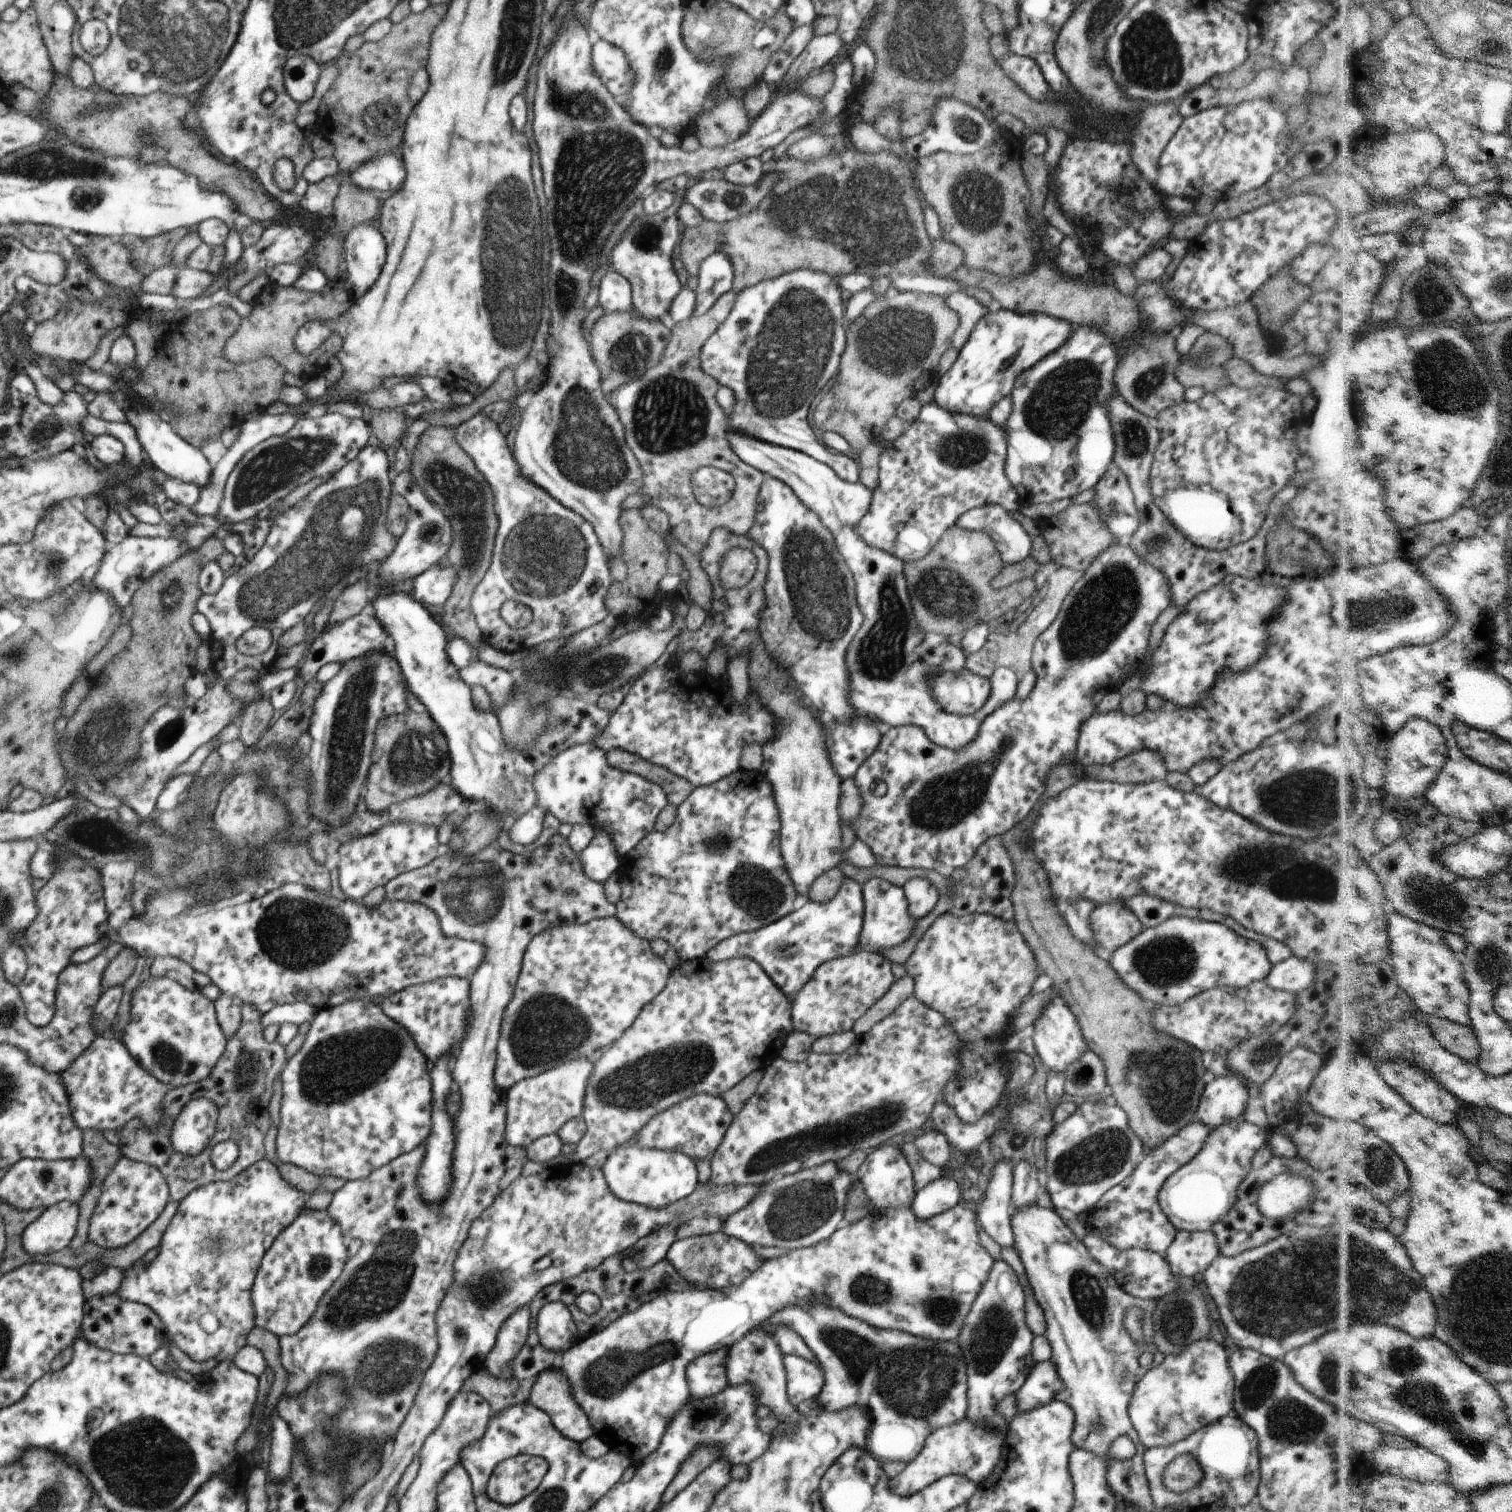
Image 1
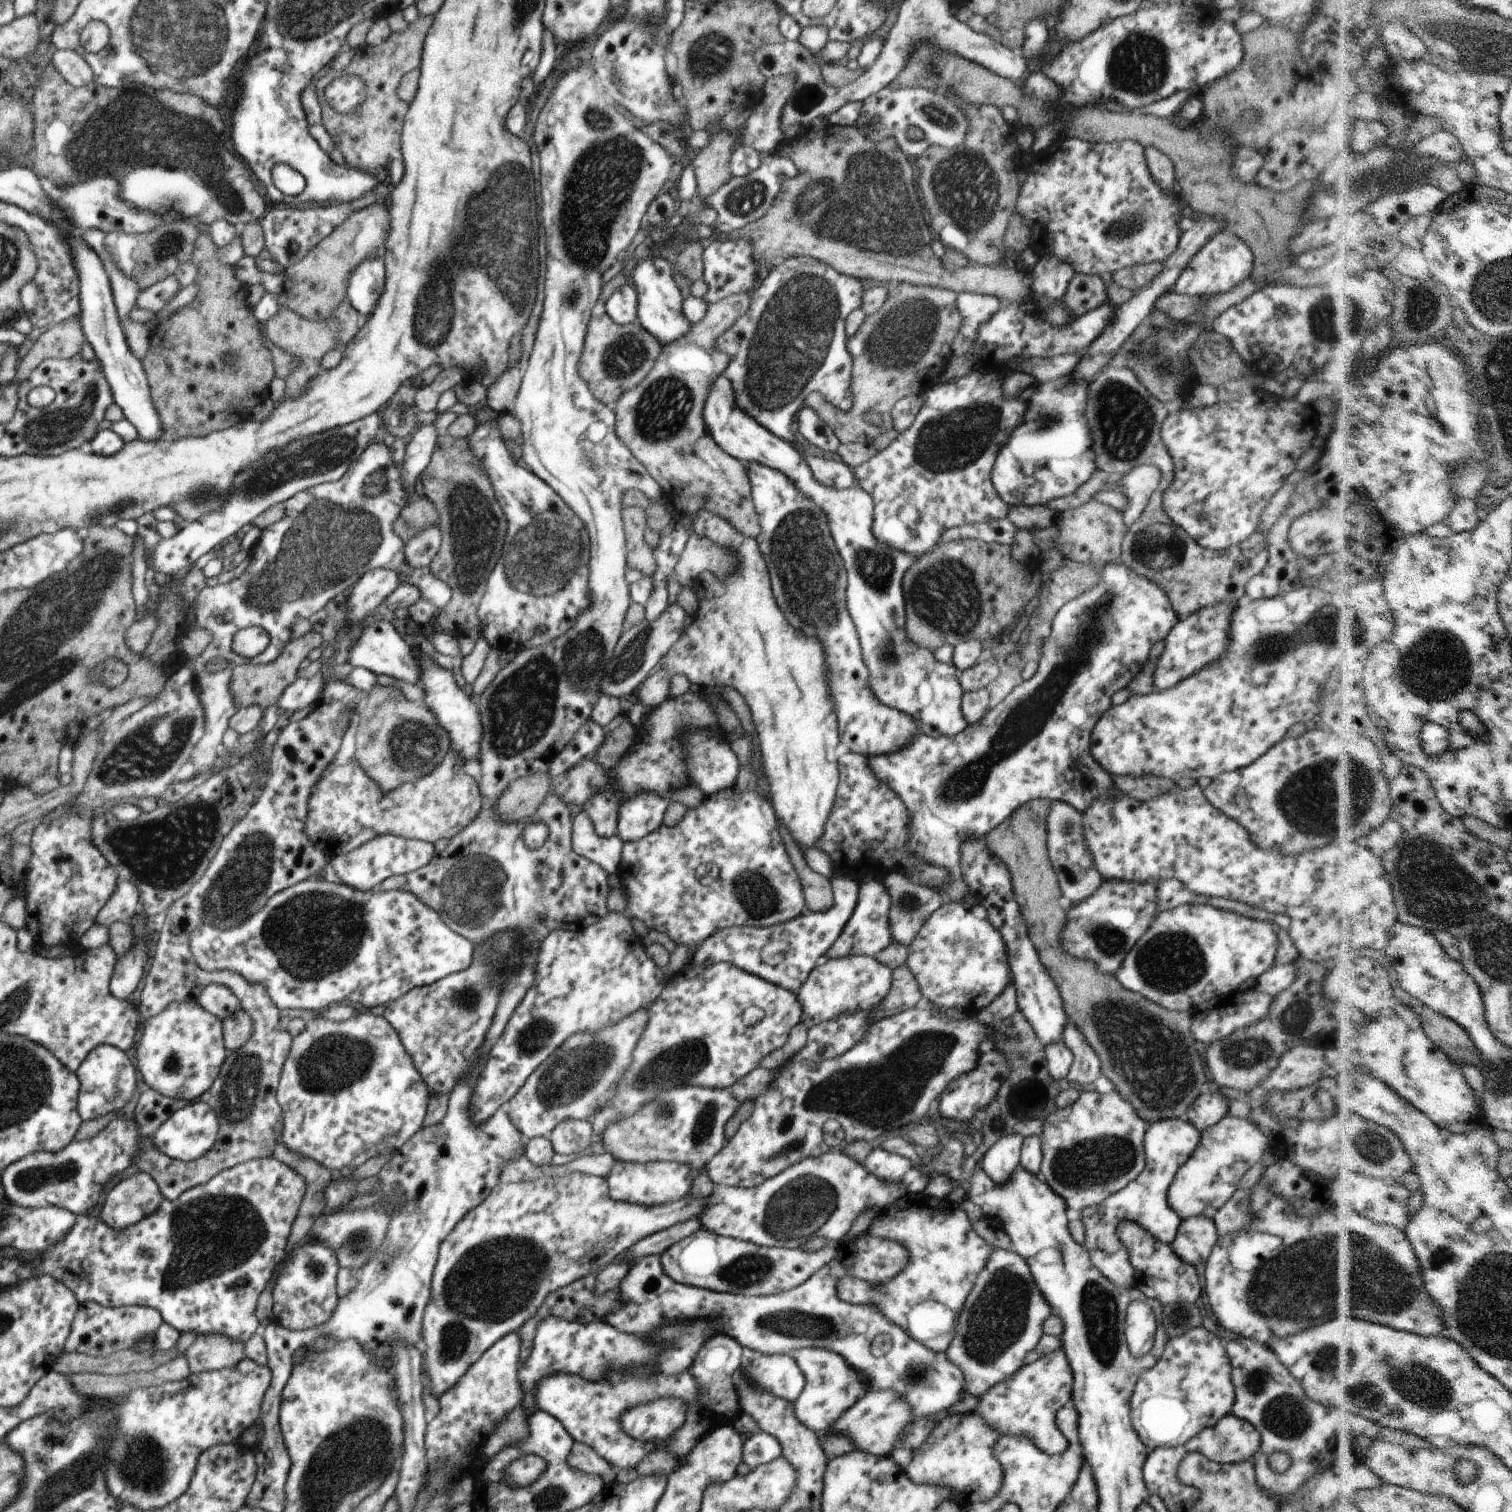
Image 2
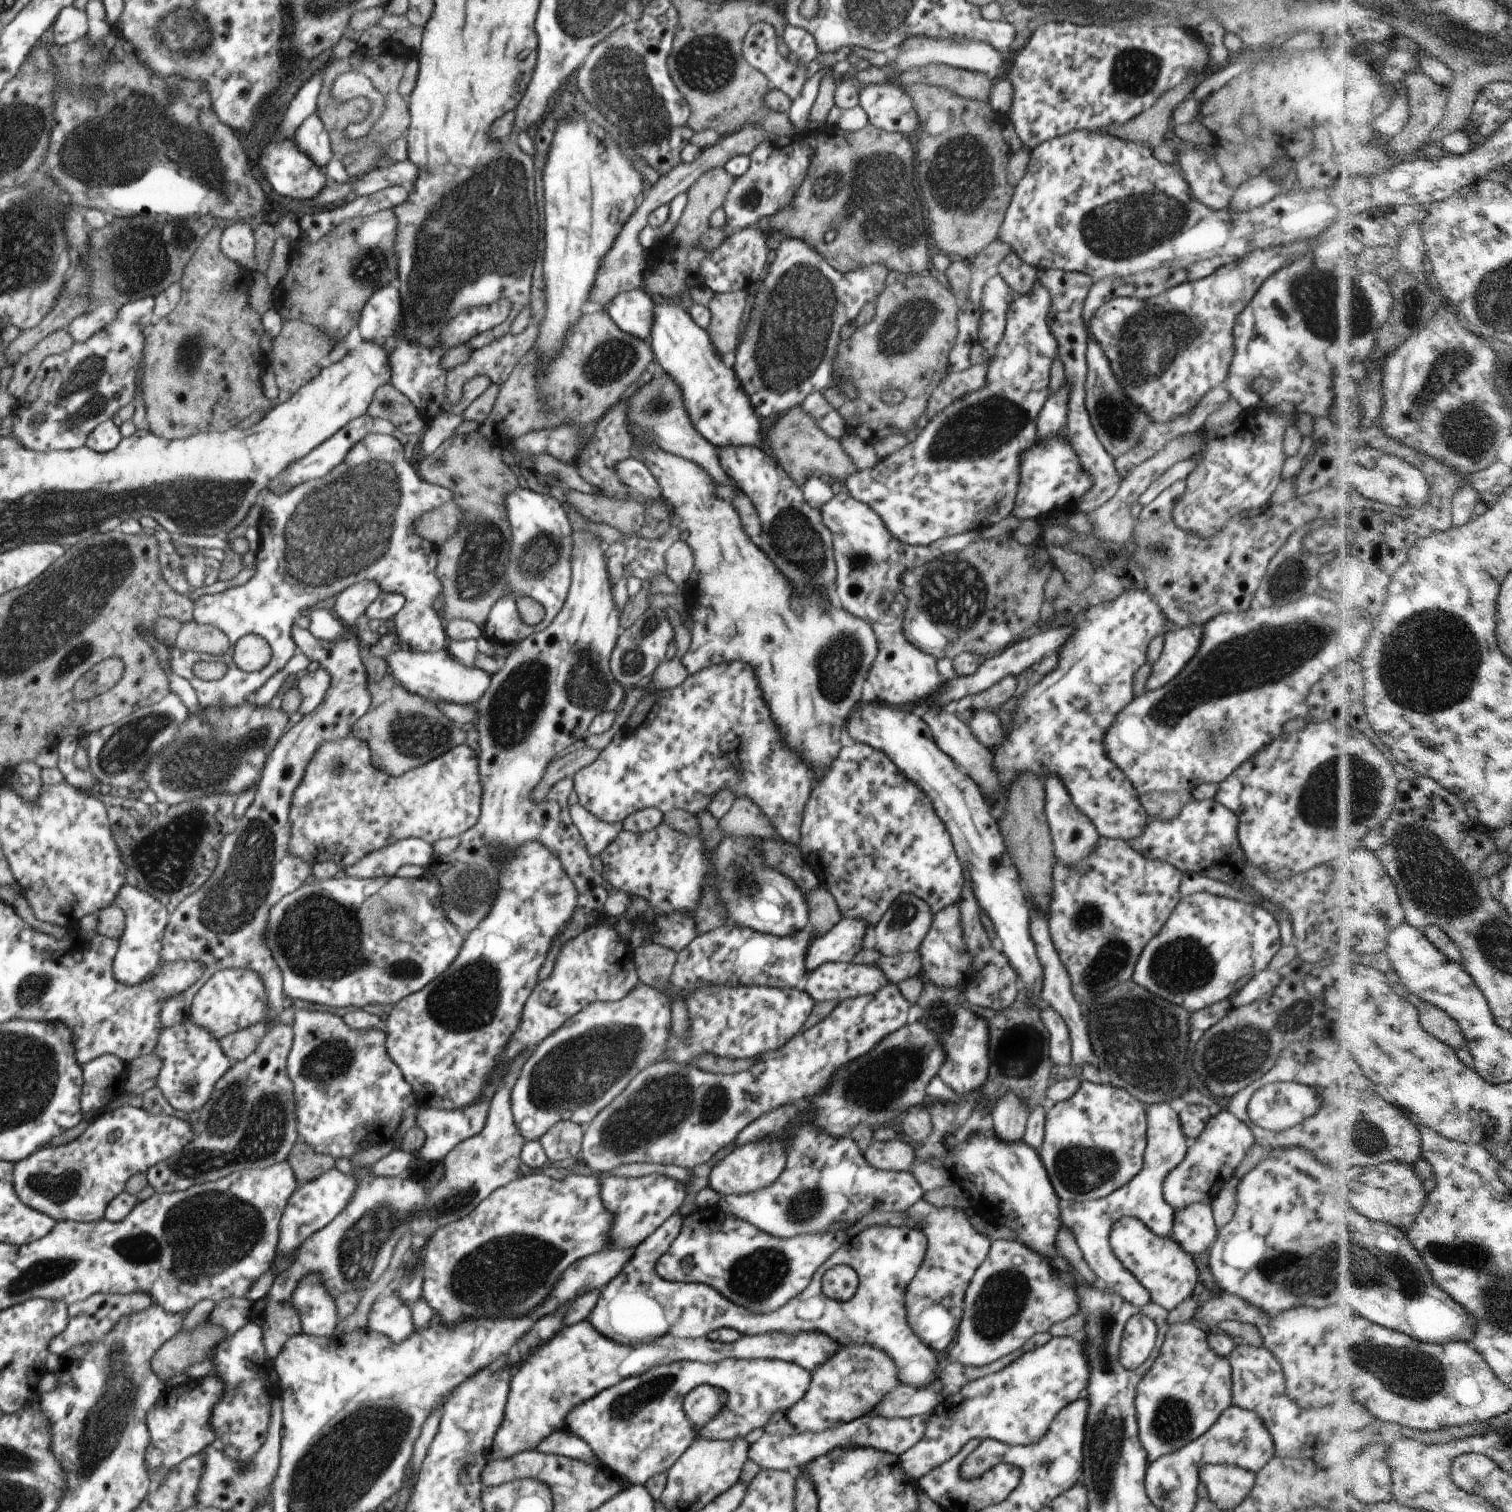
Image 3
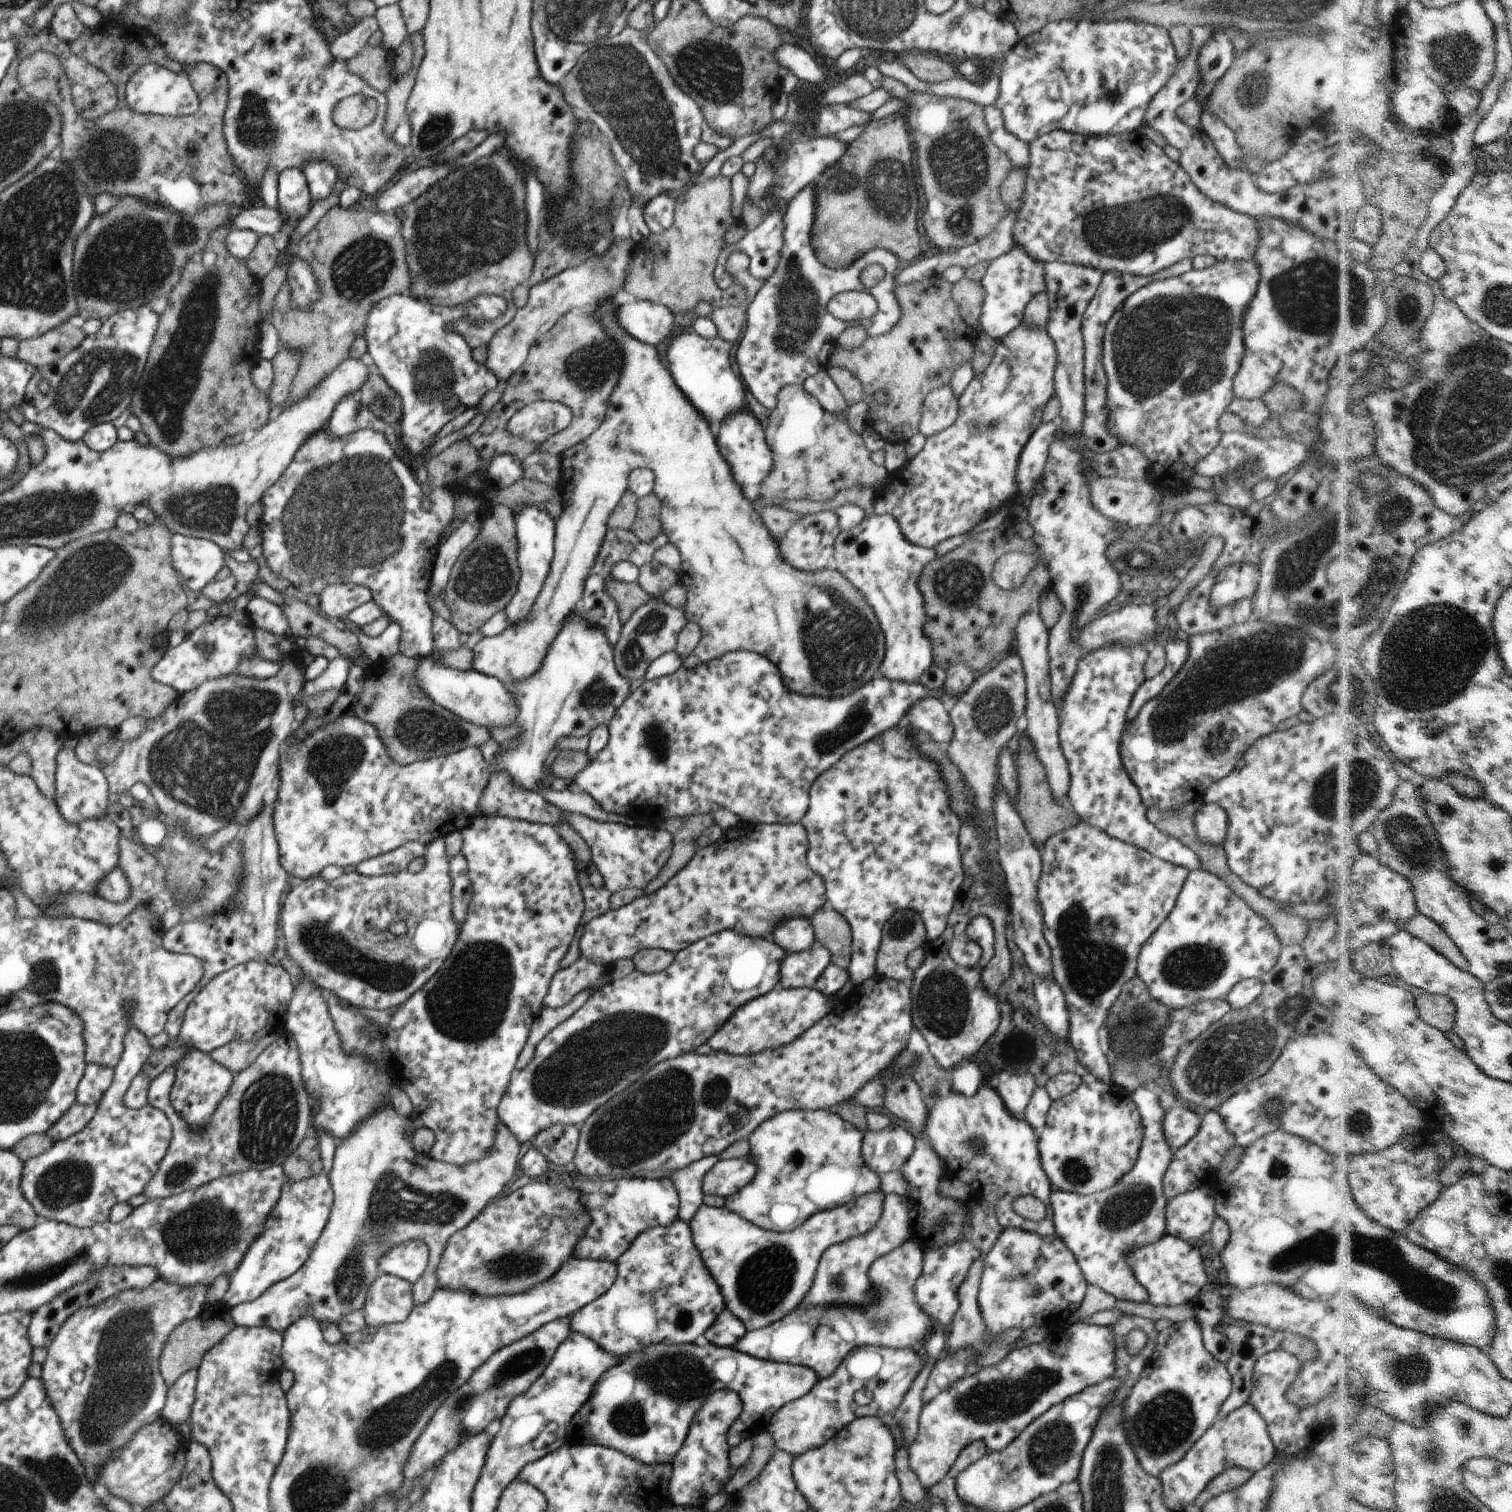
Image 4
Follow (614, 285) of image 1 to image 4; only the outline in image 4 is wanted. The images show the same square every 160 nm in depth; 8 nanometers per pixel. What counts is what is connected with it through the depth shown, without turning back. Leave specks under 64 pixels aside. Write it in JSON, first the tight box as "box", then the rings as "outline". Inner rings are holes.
{"box":[617,300,673,344],"outline":[[[635,300],[632,304],[625,304],[617,310],[619,326],[639,342],[645,344],[659,344],[662,340],[669,342],[673,331],[673,314],[668,307],[661,303],[652,303],[647,300]]]}

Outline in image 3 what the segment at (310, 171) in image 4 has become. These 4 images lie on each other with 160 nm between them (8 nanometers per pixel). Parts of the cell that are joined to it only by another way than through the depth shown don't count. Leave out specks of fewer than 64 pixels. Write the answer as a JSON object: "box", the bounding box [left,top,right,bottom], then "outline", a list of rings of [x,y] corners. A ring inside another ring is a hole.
{"box":[292,112,333,169],"outline":[[[316,112],[309,114],[298,126],[292,141],[297,150],[307,155],[316,167],[323,169],[333,158],[327,132],[323,129]]]}

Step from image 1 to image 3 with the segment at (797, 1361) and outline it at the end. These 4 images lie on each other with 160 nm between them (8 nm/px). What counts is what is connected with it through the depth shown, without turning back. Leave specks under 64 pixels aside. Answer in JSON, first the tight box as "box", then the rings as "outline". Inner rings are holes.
{"box":[564,1359,810,1485],"outline":[[[734,1359],[718,1363],[699,1361],[677,1361],[647,1369],[634,1377],[627,1377],[609,1388],[594,1394],[590,1399],[573,1407],[564,1420],[565,1428],[585,1441],[592,1453],[603,1465],[610,1466],[630,1485],[643,1485],[659,1472],[666,1470],[683,1454],[693,1439],[719,1439],[728,1441],[743,1439],[755,1428],[764,1428],[767,1418],[775,1411],[786,1411],[793,1406],[808,1389],[810,1372],[793,1363],[777,1359]],[[699,1384],[711,1384],[727,1392],[727,1402],[717,1418],[707,1422],[703,1428],[693,1426],[684,1413],[683,1397]]]}

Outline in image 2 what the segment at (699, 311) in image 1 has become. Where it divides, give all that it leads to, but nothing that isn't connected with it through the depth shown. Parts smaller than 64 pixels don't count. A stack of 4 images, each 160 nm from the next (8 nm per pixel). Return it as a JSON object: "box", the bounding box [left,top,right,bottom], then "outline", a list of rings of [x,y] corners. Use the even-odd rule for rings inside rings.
{"box":[701,236,758,305],"outline":[[[724,236],[717,237],[708,243],[702,252],[702,278],[707,290],[701,300],[707,305],[733,294],[753,290],[757,286],[758,280],[755,278],[755,270],[753,270],[751,244],[741,238],[735,240]]]}

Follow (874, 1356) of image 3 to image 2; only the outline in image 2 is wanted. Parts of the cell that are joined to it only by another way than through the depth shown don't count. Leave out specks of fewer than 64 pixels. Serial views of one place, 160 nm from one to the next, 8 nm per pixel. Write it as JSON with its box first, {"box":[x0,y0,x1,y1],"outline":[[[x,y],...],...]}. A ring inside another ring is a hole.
{"box":[791,1347,871,1434],"outline":[[[797,1347],[791,1357],[805,1376],[805,1385],[800,1396],[792,1403],[798,1422],[815,1434],[823,1432],[837,1420],[837,1416],[847,1410],[859,1396],[871,1390],[867,1388],[865,1378],[857,1378],[855,1370],[849,1370],[842,1358],[821,1347]]]}

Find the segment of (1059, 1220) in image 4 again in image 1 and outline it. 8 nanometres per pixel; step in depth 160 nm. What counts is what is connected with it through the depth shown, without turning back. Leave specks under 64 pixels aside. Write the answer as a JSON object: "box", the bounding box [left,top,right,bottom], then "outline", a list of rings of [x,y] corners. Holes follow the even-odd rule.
{"box":[1084,1120,1208,1256],"outline":[[[1193,1120],[1145,1152],[1133,1172],[1124,1181],[1107,1190],[1091,1210],[1086,1212],[1084,1225],[1087,1232],[1098,1236],[1118,1251],[1147,1249],[1163,1256],[1177,1230],[1161,1210],[1158,1192],[1166,1178],[1201,1150],[1207,1136],[1208,1128]]]}

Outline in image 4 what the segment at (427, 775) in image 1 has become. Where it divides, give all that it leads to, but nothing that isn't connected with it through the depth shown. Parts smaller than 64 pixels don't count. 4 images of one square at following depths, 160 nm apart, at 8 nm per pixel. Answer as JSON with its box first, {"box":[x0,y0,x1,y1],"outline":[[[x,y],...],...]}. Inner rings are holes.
{"box":[353,653,490,764],"outline":[[[395,653],[389,658],[378,658],[362,669],[362,691],[354,702],[353,713],[373,725],[389,758],[397,764],[413,760],[445,756],[465,747],[486,746],[490,735],[480,727],[436,705],[416,683],[419,660]],[[379,688],[383,688],[379,692]]]}

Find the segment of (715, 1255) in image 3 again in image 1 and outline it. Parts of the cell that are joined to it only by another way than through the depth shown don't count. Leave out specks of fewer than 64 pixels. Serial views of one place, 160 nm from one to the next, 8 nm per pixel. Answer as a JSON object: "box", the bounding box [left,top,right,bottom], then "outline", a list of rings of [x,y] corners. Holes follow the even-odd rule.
{"box":[663,1231,765,1289],"outline":[[[721,1231],[681,1240],[675,1239],[668,1246],[663,1259],[677,1271],[680,1279],[701,1289],[720,1289],[741,1284],[765,1262],[748,1244]]]}

